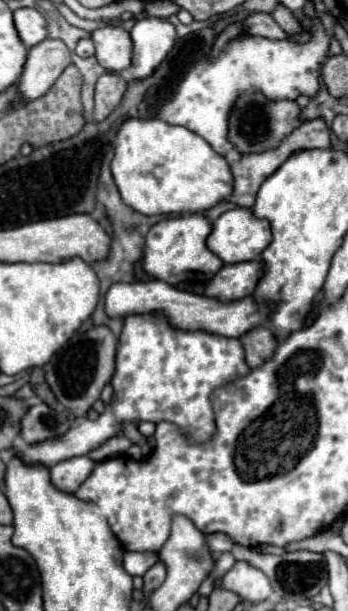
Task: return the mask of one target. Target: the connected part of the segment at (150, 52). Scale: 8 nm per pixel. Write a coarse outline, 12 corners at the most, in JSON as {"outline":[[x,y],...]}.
{"outline":[[147,16],[133,30],[133,62],[143,80],[175,44],[169,18]]}

